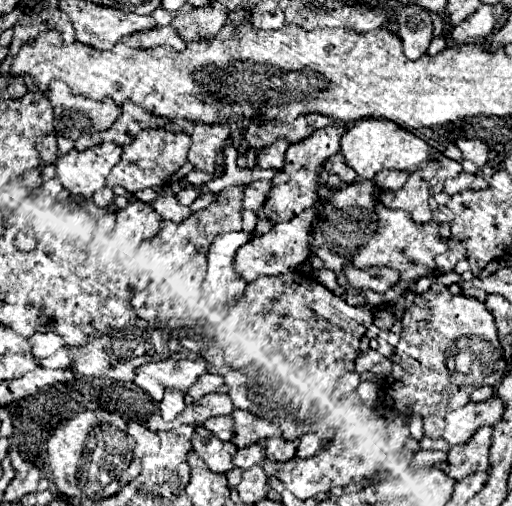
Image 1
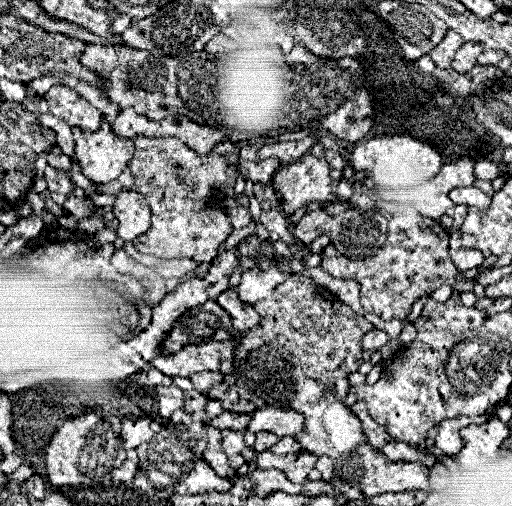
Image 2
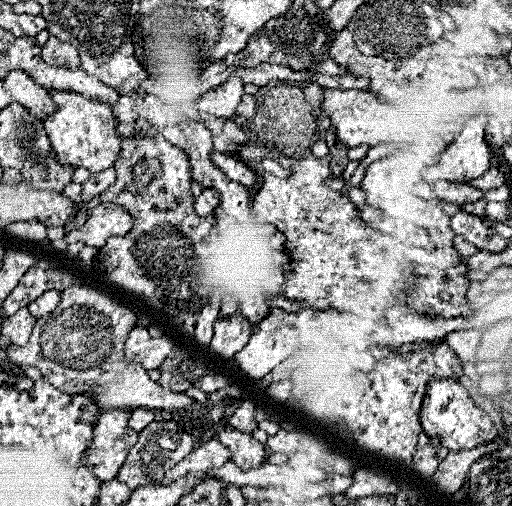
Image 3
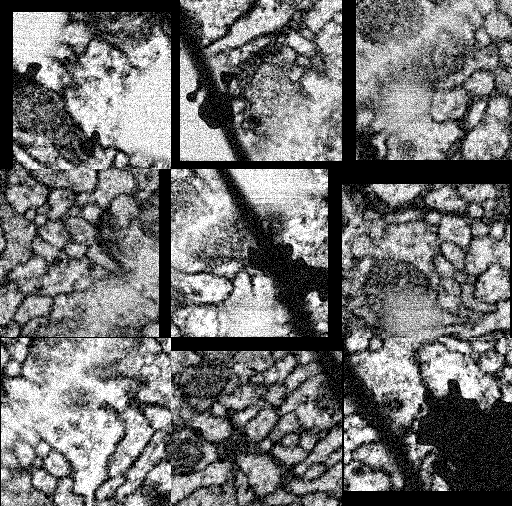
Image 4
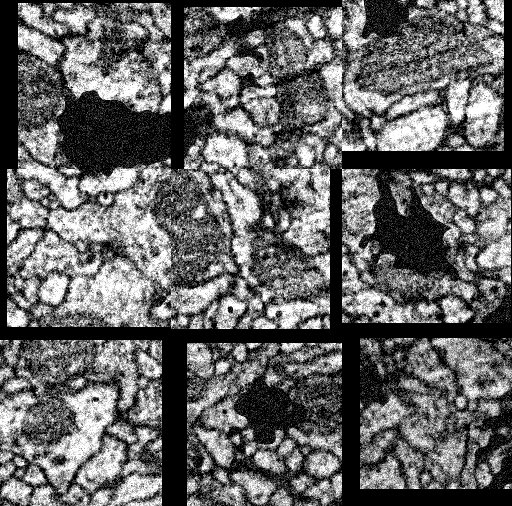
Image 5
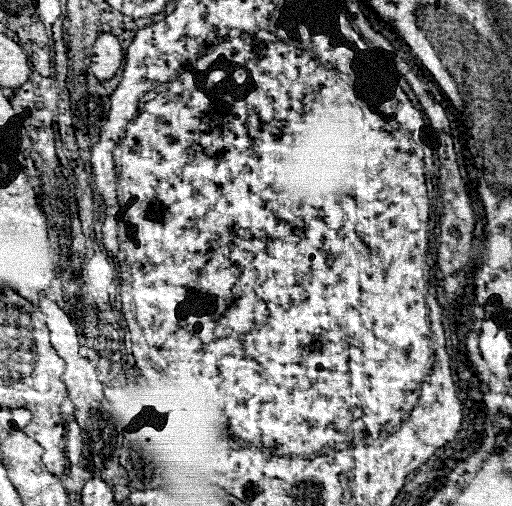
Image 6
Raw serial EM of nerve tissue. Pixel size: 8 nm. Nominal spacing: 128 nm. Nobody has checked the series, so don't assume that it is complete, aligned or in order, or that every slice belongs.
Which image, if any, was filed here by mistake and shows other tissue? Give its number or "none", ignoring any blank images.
6

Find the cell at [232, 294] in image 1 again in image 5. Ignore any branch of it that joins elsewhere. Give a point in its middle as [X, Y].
[293, 288]

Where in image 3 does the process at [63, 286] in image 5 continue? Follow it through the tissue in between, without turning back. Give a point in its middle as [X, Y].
[43, 306]

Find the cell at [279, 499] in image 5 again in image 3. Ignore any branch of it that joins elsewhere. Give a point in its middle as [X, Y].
[253, 495]

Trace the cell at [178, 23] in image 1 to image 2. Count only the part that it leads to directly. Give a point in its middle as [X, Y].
[219, 45]

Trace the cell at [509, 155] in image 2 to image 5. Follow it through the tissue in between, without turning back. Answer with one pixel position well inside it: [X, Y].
[393, 50]

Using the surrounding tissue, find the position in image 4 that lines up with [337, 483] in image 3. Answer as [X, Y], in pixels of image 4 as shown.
[350, 486]

